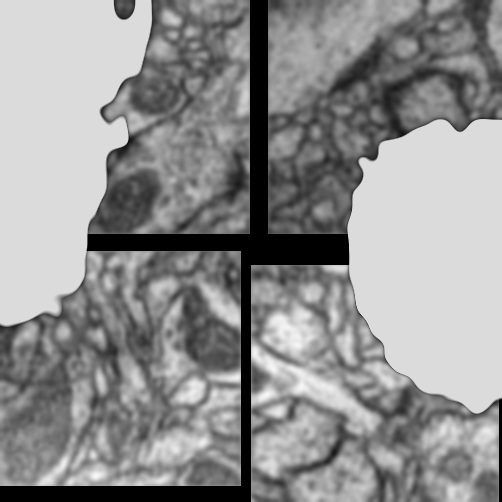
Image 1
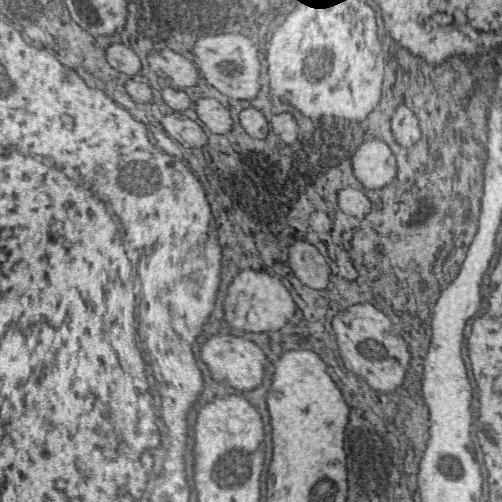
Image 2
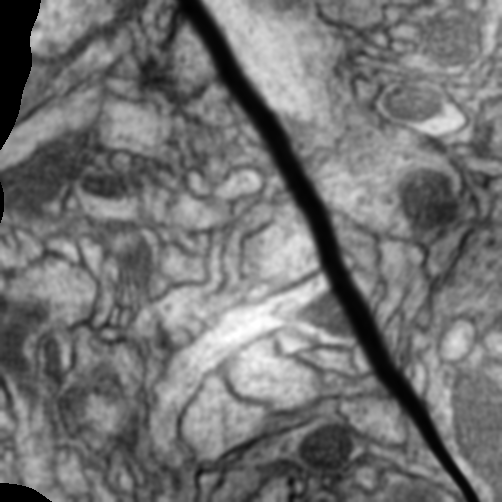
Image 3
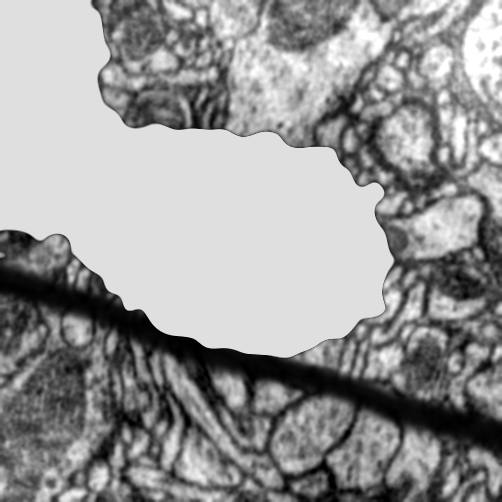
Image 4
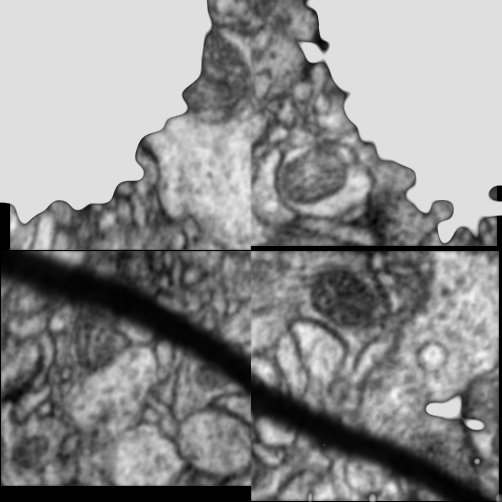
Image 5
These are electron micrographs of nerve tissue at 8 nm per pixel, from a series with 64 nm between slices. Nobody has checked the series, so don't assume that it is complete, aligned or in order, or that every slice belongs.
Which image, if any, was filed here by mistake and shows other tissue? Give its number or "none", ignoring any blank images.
2

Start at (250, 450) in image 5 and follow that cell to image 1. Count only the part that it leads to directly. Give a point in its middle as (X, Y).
(308, 439)

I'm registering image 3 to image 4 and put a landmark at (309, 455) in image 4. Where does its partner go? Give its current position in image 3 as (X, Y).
(282, 401)

